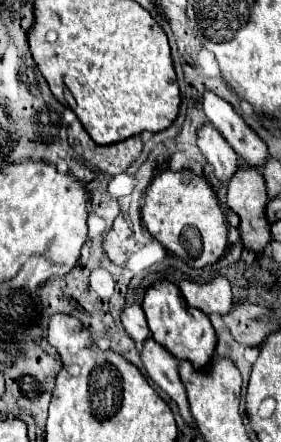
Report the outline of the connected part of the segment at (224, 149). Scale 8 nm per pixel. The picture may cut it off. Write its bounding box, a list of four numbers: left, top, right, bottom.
[198,123,242,183]

